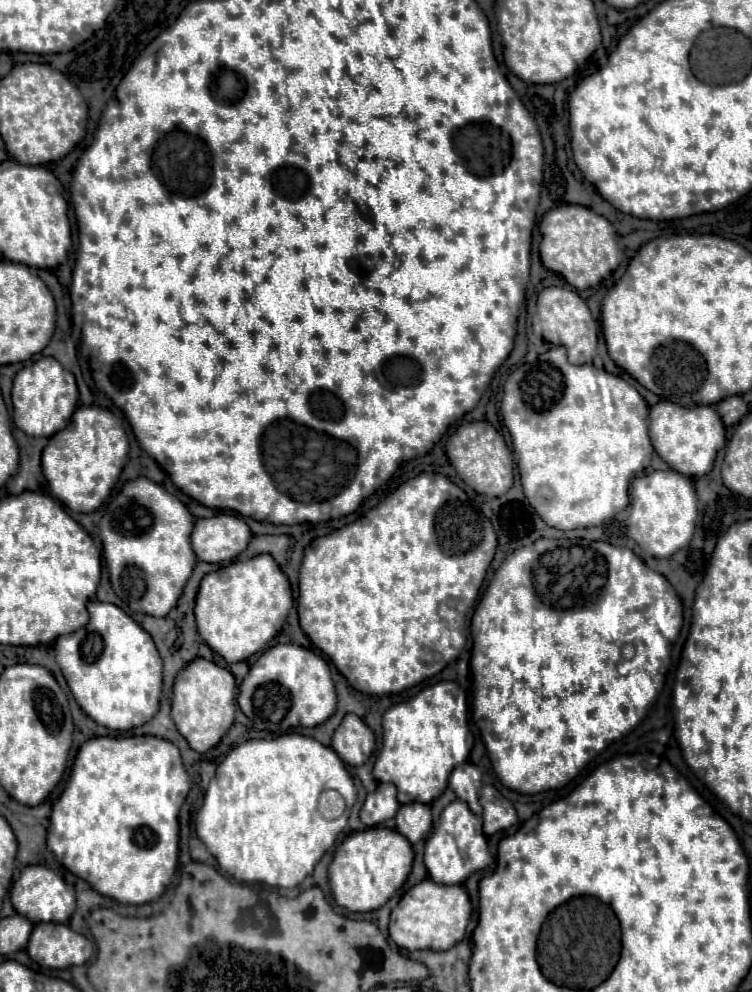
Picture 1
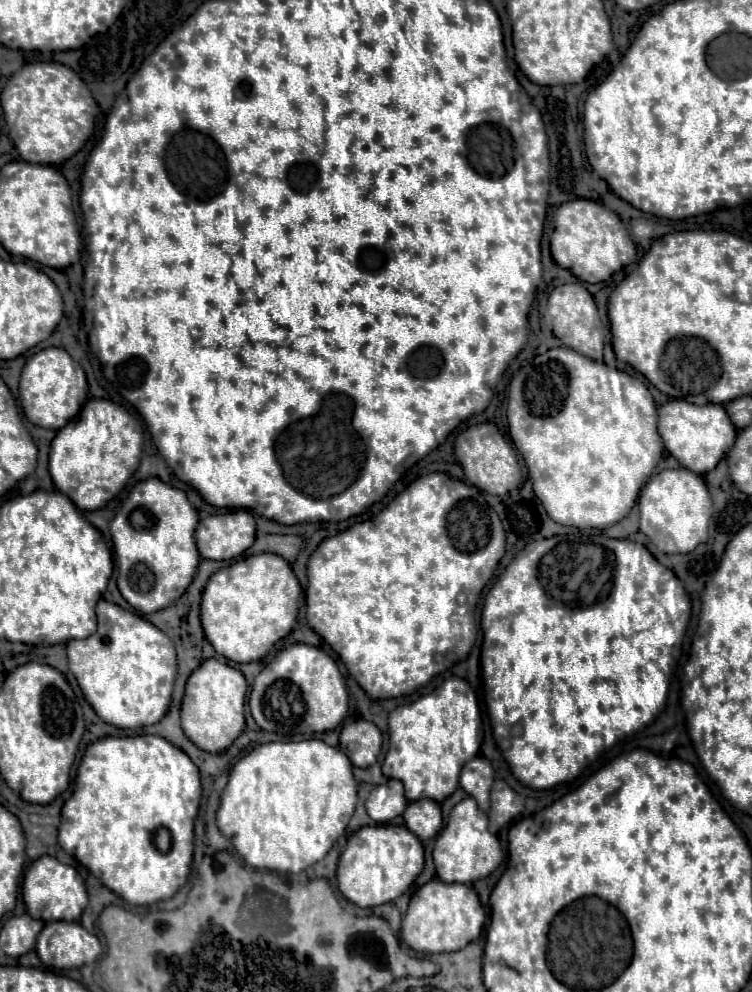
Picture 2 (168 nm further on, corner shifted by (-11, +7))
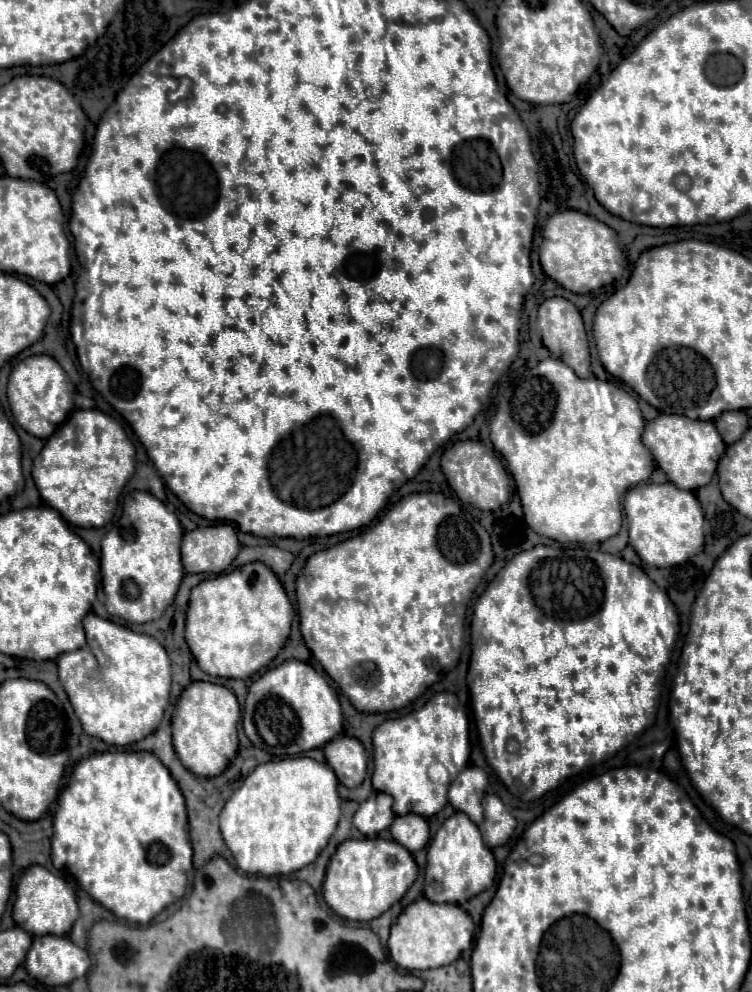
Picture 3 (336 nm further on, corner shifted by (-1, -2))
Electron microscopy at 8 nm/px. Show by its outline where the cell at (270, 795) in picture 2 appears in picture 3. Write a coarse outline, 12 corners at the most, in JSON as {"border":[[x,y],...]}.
{"border":[[313,758],[257,766],[221,812],[249,874],[311,864],[339,822]]}

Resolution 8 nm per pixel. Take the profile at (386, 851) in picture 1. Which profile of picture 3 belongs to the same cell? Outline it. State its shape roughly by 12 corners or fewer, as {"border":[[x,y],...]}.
{"border":[[345,840],[331,856],[323,898],[367,922],[417,878],[395,840]]}

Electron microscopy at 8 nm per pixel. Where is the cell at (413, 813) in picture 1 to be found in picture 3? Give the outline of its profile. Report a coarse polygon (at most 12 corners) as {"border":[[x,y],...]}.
{"border":[[417,814],[397,816],[393,840],[409,852],[429,842],[427,820]]}

